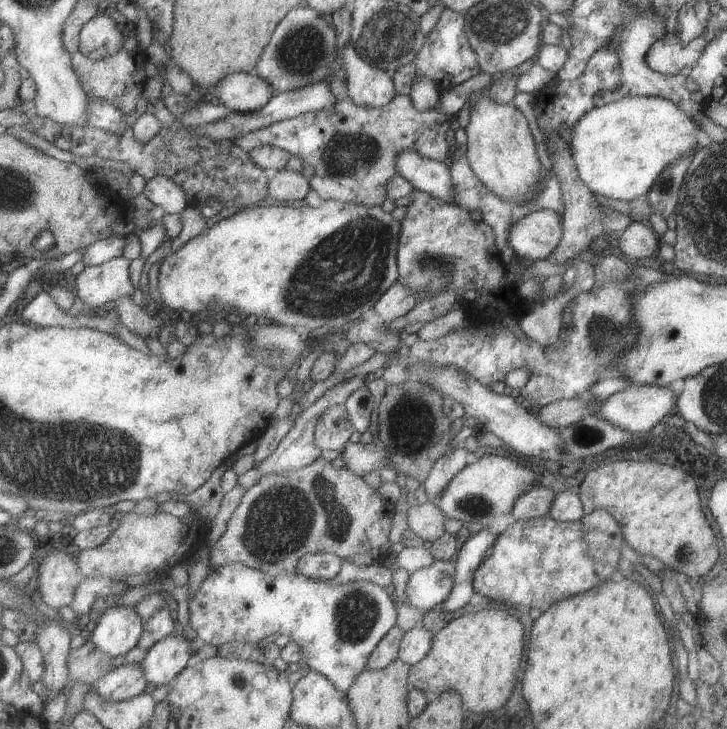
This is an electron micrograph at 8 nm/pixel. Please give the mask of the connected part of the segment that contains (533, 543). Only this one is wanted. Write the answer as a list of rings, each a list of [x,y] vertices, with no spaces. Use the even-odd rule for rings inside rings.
[[[596,509],[574,522],[557,521],[550,516],[515,520],[500,535],[494,556],[476,572],[475,587],[487,601],[502,600],[544,612],[558,600],[610,581],[618,570],[624,541],[622,526],[604,509]]]

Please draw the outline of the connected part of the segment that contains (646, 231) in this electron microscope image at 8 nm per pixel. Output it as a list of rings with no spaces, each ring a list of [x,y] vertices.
[[[632,221],[628,228],[616,234],[617,245],[628,258],[646,259],[660,247],[661,237],[649,223]]]

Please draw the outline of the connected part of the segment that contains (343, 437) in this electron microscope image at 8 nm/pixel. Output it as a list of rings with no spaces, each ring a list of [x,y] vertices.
[[[340,404],[332,406],[324,412],[317,428],[318,446],[323,449],[343,452],[350,444],[350,438],[356,434],[357,428],[352,424],[348,406]]]

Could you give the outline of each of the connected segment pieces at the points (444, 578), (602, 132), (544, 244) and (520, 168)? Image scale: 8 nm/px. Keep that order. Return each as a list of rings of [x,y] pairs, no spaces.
[[[437,560],[434,566],[423,568],[411,575],[406,593],[417,614],[433,609],[438,610],[452,596],[456,588],[457,576],[457,562],[449,560]]]
[[[655,96],[624,97],[604,106],[594,106],[580,118],[572,130],[571,148],[578,175],[593,192],[614,200],[634,200],[648,194],[656,176],[682,156],[694,152],[698,146],[699,124],[680,106]]]
[[[540,209],[514,224],[510,232],[510,246],[517,257],[526,260],[546,259],[561,244],[564,233],[562,215],[554,210]]]
[[[475,92],[469,102],[474,104],[472,124],[468,126],[469,132],[469,158],[476,174],[484,184],[494,190],[500,198],[508,202],[526,204],[538,192],[540,184],[540,160],[536,156],[534,136],[530,132],[526,114],[515,104],[500,104],[490,93]]]

